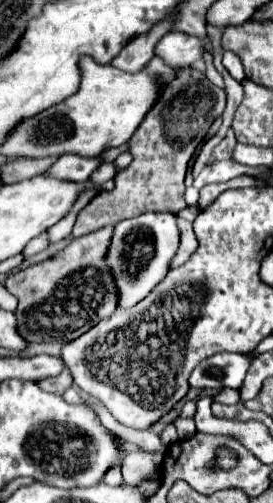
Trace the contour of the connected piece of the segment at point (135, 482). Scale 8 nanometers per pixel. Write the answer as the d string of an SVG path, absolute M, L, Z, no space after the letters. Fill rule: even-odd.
M113 428L107 430L109 436L113 436L113 440L119 444L121 448L121 472L123 479L127 484L131 486L139 486L143 482L145 476L151 474L151 470L155 470L157 466L155 464L161 464L163 462L163 454L149 454L145 450L141 450L139 446L127 442L125 439L119 436Z

